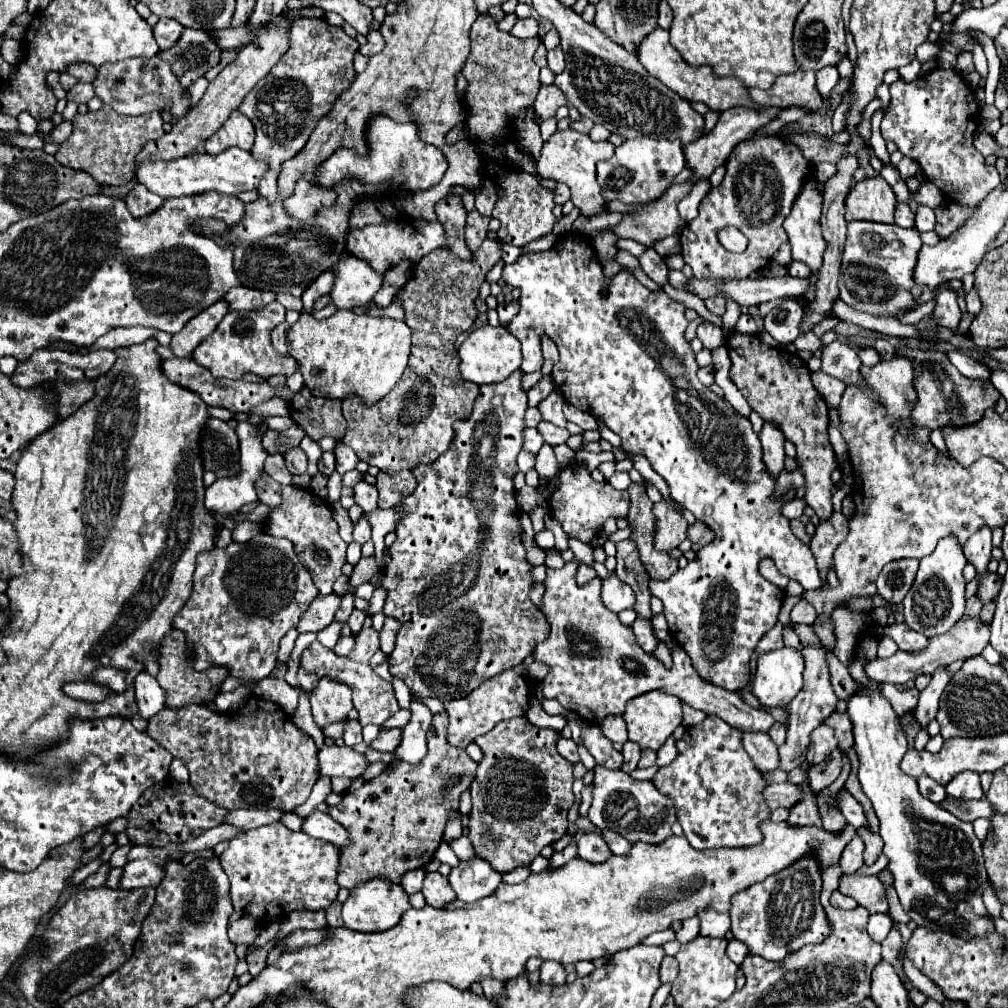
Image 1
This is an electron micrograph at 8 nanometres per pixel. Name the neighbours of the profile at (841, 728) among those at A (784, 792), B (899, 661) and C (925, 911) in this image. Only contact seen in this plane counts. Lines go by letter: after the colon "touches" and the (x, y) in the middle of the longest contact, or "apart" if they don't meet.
A: apart
B: apart
C: touches (852, 729)

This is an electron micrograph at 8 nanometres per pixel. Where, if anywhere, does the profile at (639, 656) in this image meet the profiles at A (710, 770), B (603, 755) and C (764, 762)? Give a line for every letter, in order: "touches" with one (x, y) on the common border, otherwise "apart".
A: touches (725, 721)
B: touches (593, 723)
C: touches (753, 730)

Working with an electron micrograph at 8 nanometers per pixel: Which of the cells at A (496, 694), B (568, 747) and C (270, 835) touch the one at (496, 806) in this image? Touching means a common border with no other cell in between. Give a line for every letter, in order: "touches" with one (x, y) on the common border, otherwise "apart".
A: touches (496, 724)
B: touches (562, 754)
C: apart

